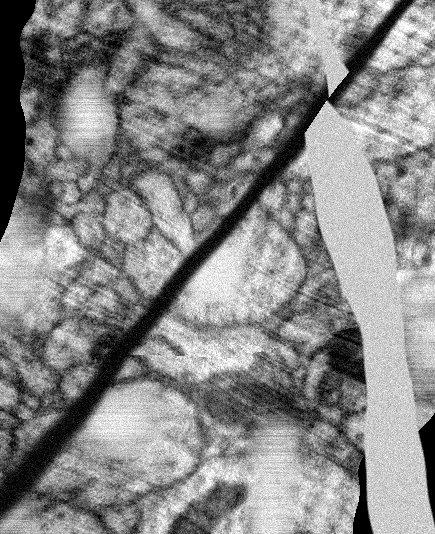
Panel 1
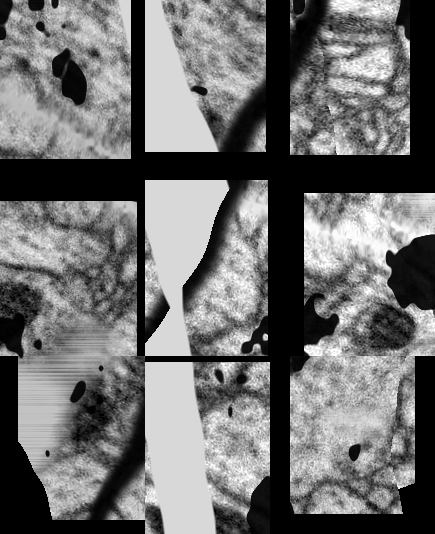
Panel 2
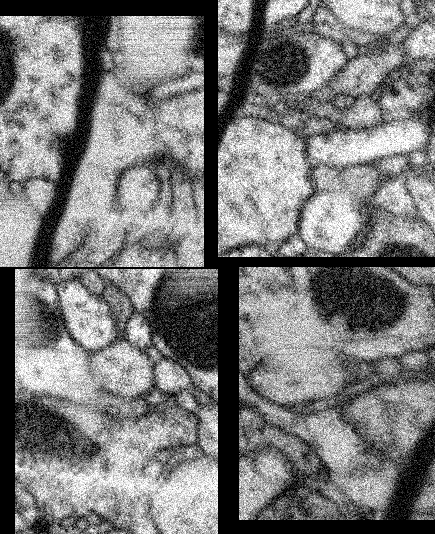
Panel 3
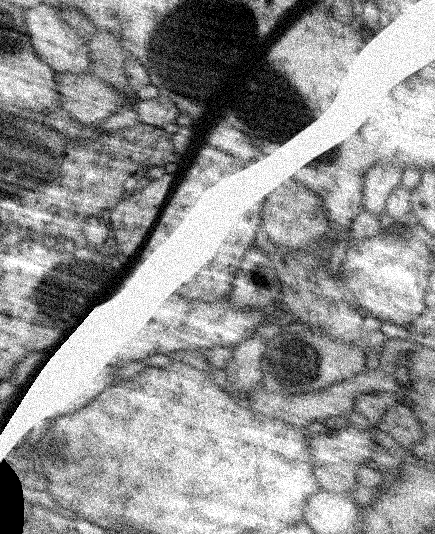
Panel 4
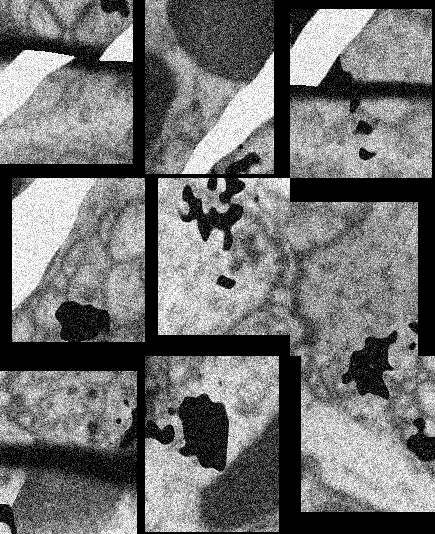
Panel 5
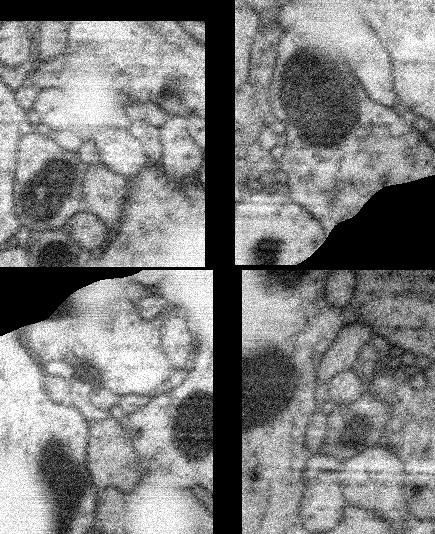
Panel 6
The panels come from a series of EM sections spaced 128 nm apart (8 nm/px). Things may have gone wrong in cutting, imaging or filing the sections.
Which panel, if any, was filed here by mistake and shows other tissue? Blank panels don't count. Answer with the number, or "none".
none

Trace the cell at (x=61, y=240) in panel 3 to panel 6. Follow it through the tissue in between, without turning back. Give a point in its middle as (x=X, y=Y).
(x=112, y=460)

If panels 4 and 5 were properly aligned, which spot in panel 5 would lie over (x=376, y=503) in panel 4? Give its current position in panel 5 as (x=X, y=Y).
(x=392, y=446)

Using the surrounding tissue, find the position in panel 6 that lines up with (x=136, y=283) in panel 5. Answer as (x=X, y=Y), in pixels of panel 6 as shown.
(x=362, y=482)

